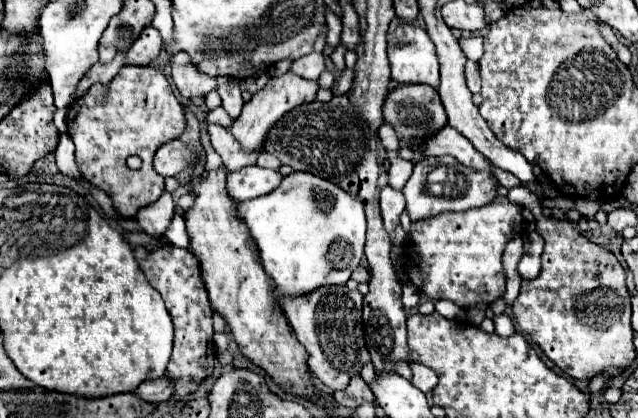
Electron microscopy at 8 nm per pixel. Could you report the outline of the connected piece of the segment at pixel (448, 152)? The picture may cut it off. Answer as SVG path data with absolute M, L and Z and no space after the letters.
M451 126L439 130L439 134L435 134L435 138L431 138L431 142L427 142L427 146L423 146L423 150L419 152L427 156L453 156L471 170L487 170L489 166L487 158Z

